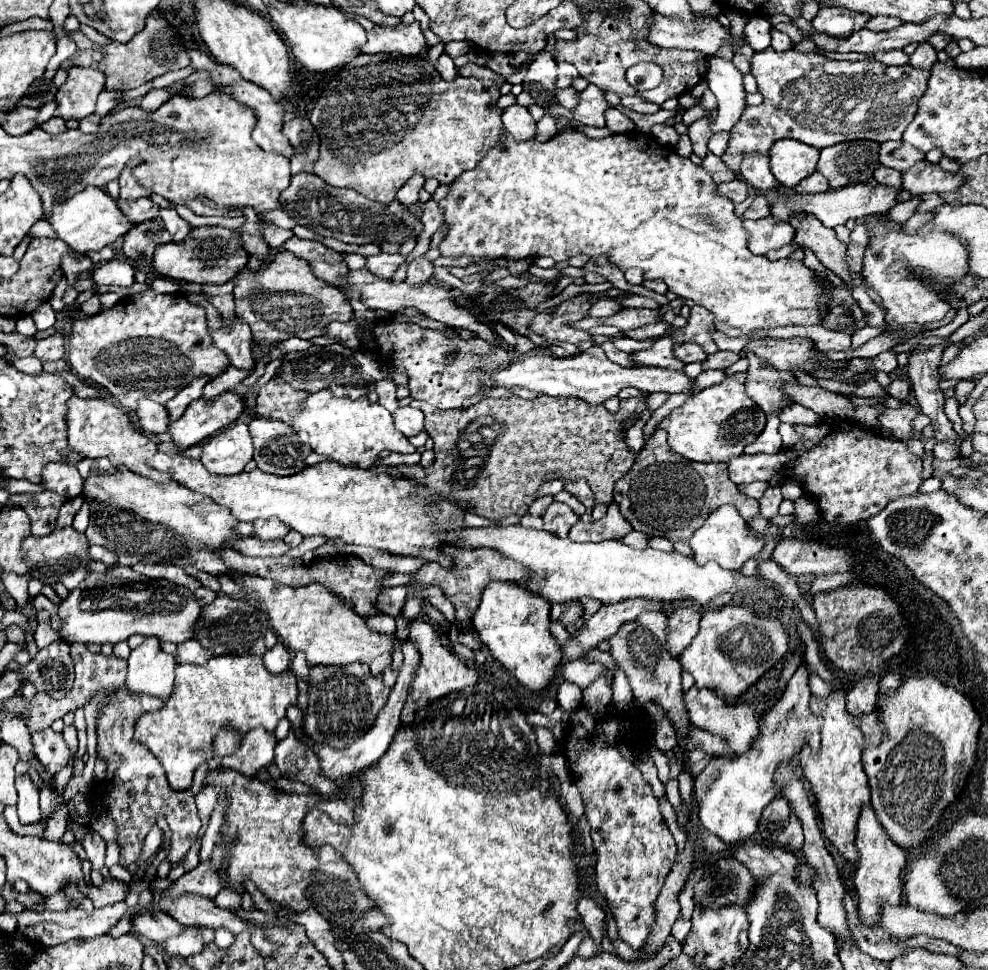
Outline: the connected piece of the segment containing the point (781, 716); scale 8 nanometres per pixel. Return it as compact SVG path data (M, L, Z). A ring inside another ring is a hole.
M801 664L789 680L781 700L763 716L759 726L761 732L749 752L741 756L715 756L695 778L699 822L709 832L719 836L727 846L735 846L755 834L763 808L771 800L781 796L773 778L777 766L793 762L793 758L803 750L803 746L809 746L813 754L819 752L819 720L809 708L809 698L809 670L805 664Z

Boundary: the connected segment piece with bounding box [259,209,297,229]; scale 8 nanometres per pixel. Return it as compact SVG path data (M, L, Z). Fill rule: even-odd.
M276 209L259 215L261 221L271 221L276 226L285 229L293 229L297 222L294 218L290 217L284 210Z

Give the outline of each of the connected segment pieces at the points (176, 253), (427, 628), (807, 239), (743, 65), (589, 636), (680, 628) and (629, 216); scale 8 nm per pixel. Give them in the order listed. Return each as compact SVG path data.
M197 226L189 232L187 240L161 244L153 256L153 268L175 282L197 284L225 284L233 280L249 262L249 254L241 244L241 232L221 226Z
M413 620L409 624L409 640L413 640L413 644L417 644L417 650L421 652L421 668L417 670L417 676L411 684L411 692L409 692L409 700L405 702L405 708L403 708L403 714L401 714L401 720L403 724L413 724L415 720L415 712L419 708L425 708L429 706L431 702L451 694L451 692L459 692L463 690L465 686L475 686L477 680L479 680L479 674L473 666L457 660L455 656L451 656L451 652L441 644L441 638L439 638L439 632L435 626L427 624L427 622L419 622L419 620Z
M807 212L793 214L789 218L789 222L795 228L795 242L799 246L813 250L825 268L835 272L839 278L845 280L845 284L849 288L853 288L851 272L849 272L849 266L845 262L847 246L835 236L835 230L825 228L815 216L811 216Z
M741 46L737 52L735 52L735 56L733 56L733 64L735 64L735 68L739 70L739 72L743 72L743 74L747 74L749 72L749 68L751 68L751 56L753 56L753 50L751 50L751 46Z
M645 598L603 604L591 616L591 620L579 630L579 634L573 634L571 640L563 646L563 662L579 658L581 654L585 654L585 650L595 648L601 640L609 640L619 630L621 624L637 620L641 612L647 612L647 610L659 612L663 608L665 608L665 602L653 602Z
M693 604L687 606L679 606L669 614L667 620L667 646L669 646L669 654L679 660L683 648L689 646L689 642L693 640L693 636L699 630L699 608Z
M565 130L557 132L551 140L547 142L537 142L537 140L527 140L527 142L515 142L511 134L505 134L507 148L495 148L489 152L475 170L467 170L461 174L453 184L449 194L439 202L445 210L445 224L451 226L447 238L439 244L441 256L459 256L459 254L469 254L473 258L537 258L537 256L551 256L553 260L569 260L575 254L585 254L589 258L597 258L607 254L609 262L613 262L619 270L629 270L629 268L641 268L645 280L663 280L667 284L667 290L681 298L693 300L697 306L707 308L715 316L715 328L725 332L731 338L749 334L753 330L767 330L767 328L779 328L779 326L827 326L827 314L823 308L831 306L831 298L827 294L827 288L823 280L809 270L803 262L783 258L771 262L767 256L755 256L749 252L747 242L749 242L749 232L743 226L743 216L735 214L735 204L727 196L719 196L713 178L709 172L701 166L695 166L689 158L683 158L675 152L671 146L659 144L651 134L611 134L607 138L595 140L585 136L583 132L577 130Z

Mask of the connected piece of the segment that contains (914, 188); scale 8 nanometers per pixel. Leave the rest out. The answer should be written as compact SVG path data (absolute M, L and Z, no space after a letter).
M927 160L917 162L913 168L903 172L903 188L917 194L929 194L929 192L953 192L959 190L961 184L965 184L967 178L961 174L949 174L939 164L931 164Z

